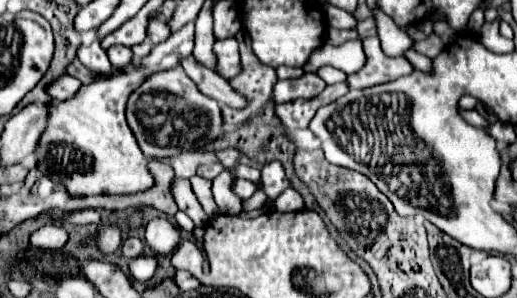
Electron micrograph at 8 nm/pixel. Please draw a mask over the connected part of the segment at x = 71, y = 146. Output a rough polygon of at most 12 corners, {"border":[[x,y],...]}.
{"border":[[137,70],[49,102],[37,168],[71,196],[137,194],[149,158],[125,120]]}

